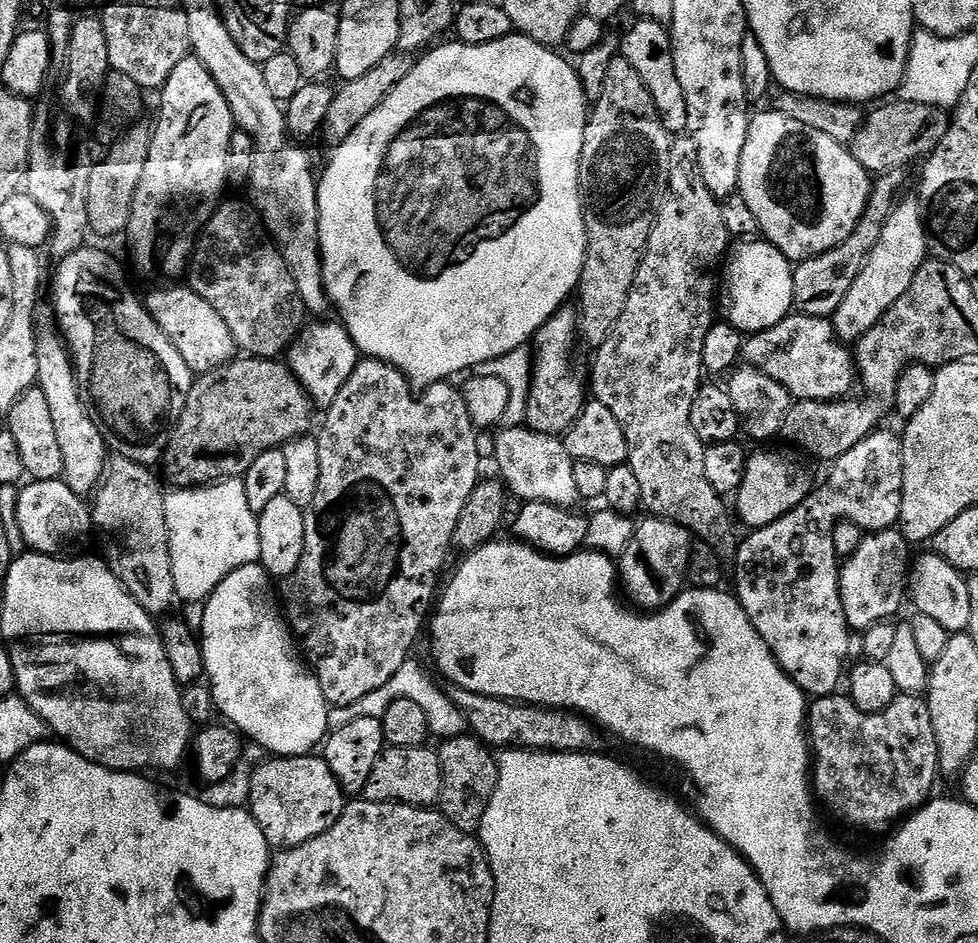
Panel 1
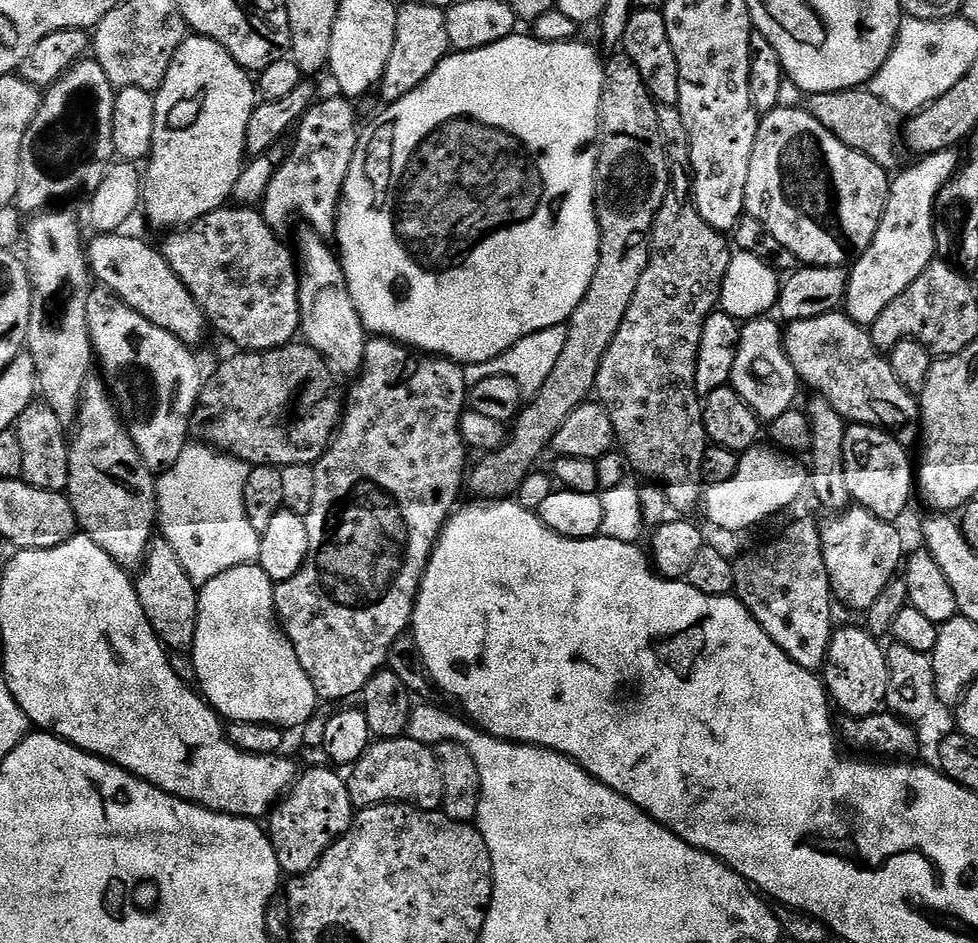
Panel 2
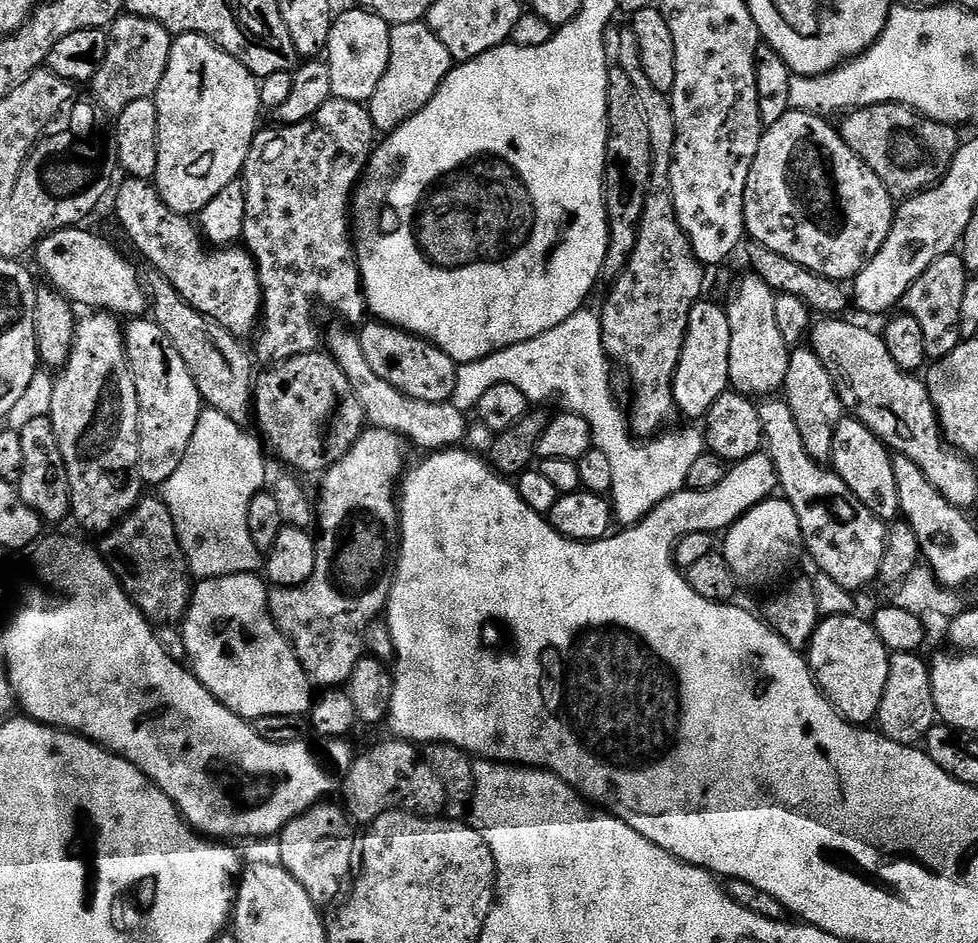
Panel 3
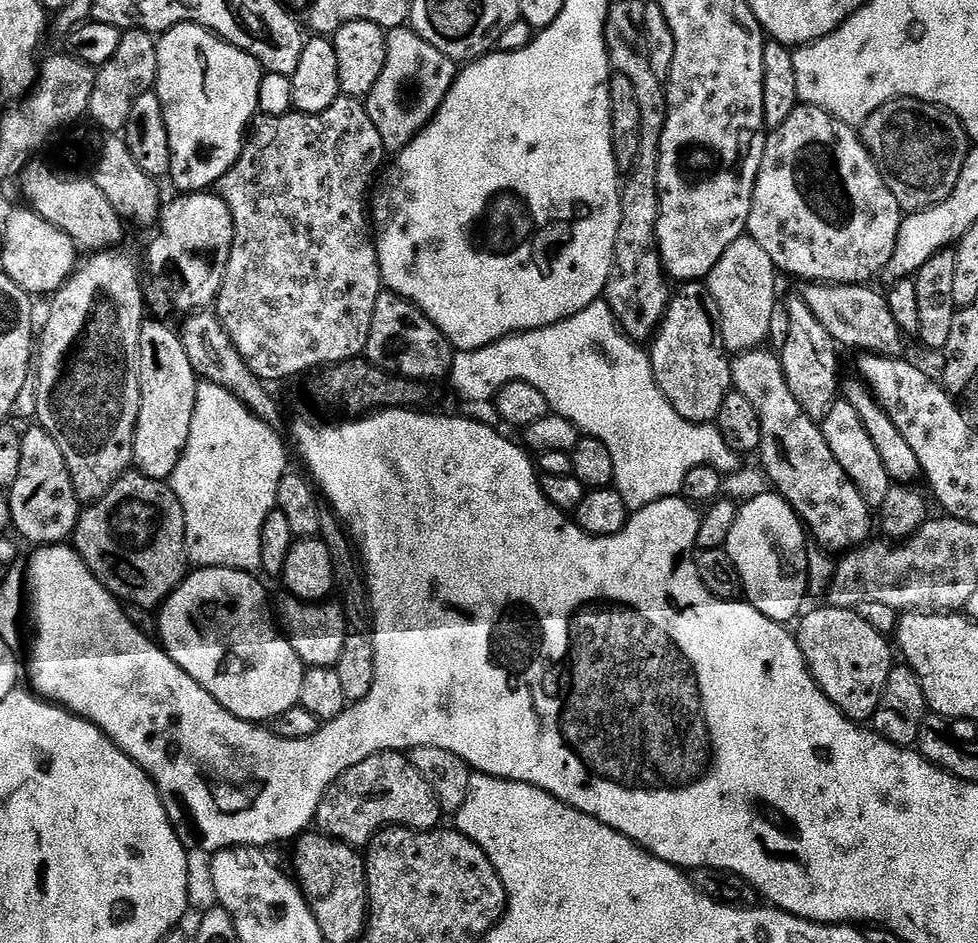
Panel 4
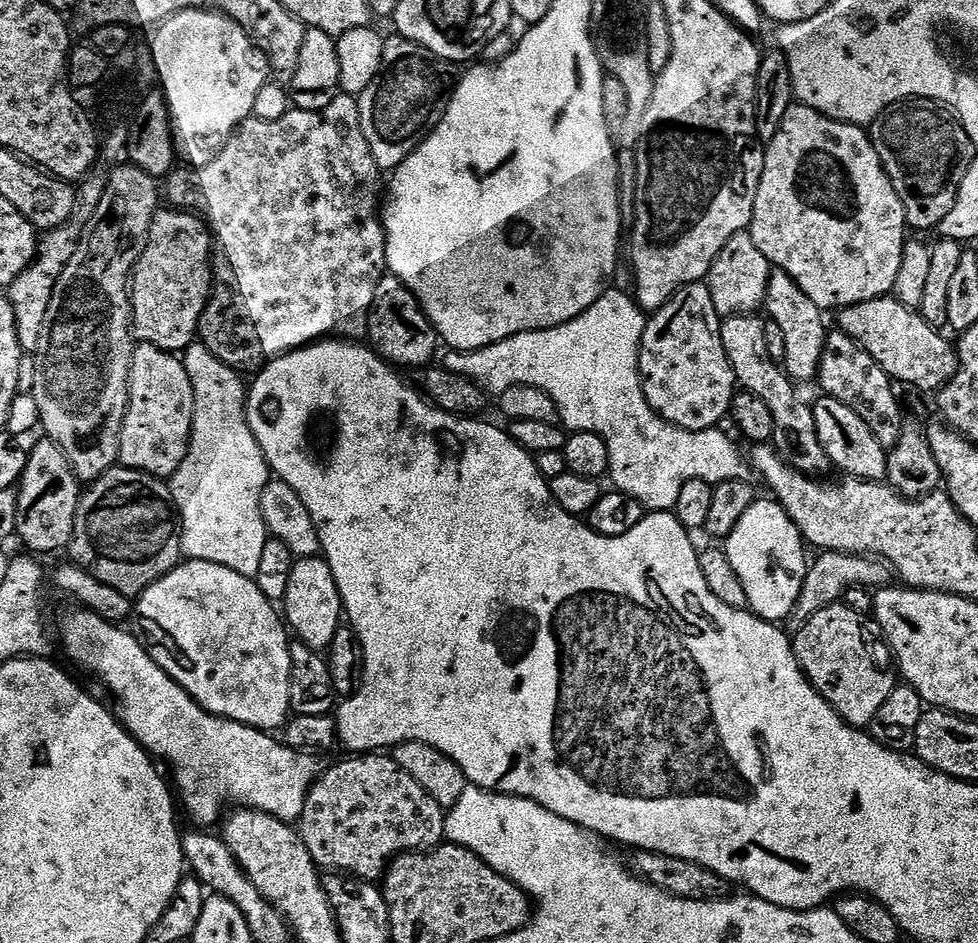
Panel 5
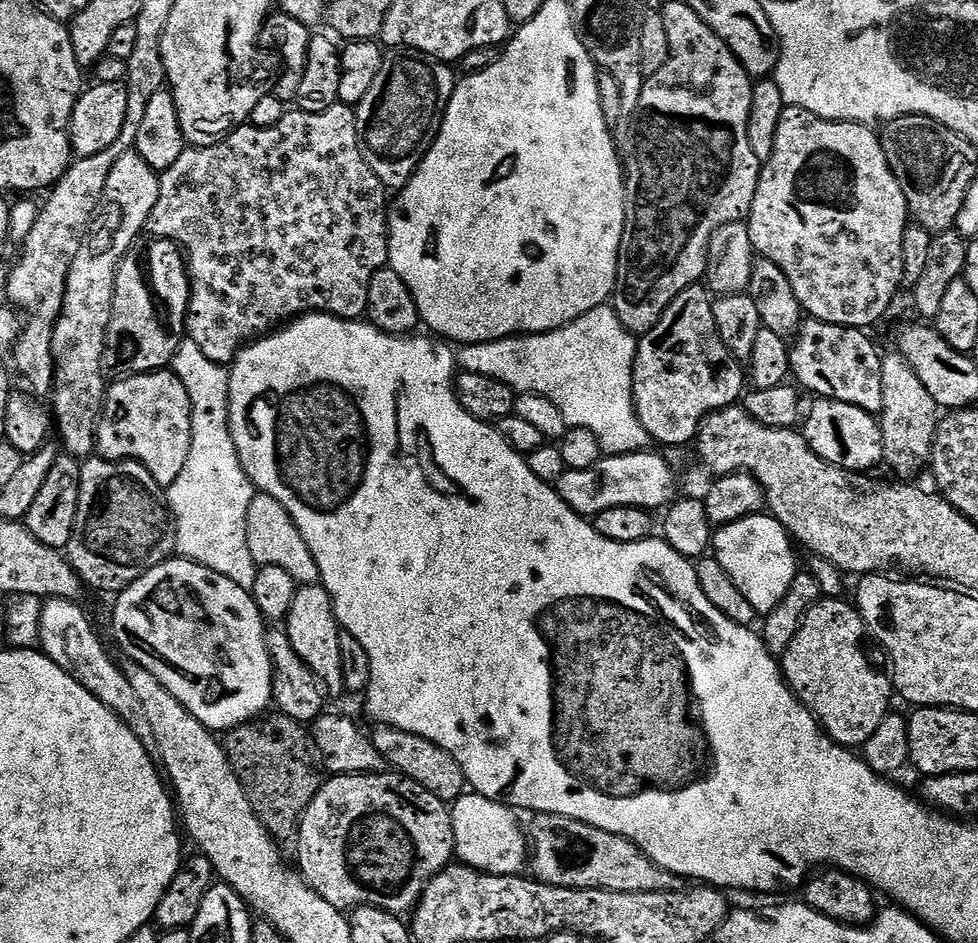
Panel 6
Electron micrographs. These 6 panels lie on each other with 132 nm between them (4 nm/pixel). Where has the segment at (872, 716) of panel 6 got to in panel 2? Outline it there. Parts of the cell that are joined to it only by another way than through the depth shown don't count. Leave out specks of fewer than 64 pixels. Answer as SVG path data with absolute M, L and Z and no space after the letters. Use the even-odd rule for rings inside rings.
M837 627L828 644L828 656L824 659L822 679L831 703L837 709L840 707L845 712L845 717L877 715L885 707L890 682L885 645L877 637L871 636L867 627Z

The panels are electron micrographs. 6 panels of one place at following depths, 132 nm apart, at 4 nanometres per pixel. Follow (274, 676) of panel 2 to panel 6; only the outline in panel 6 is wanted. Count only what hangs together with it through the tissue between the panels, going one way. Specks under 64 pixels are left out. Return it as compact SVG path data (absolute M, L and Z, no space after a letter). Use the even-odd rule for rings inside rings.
M169 558L142 574L142 578L125 588L115 600L112 632L116 635L117 646L128 655L131 663L150 670L150 674L213 733L227 733L269 711L274 679L272 655L268 649L269 629L249 589L192 560Z

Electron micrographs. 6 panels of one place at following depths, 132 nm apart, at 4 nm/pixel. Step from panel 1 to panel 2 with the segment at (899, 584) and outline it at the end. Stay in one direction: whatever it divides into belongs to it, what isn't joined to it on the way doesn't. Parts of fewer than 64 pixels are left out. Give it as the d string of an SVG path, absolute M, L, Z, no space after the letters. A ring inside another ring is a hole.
M849 506L820 528L822 554L826 562L826 574L832 587L832 595L848 608L860 614L874 606L878 594L886 590L890 581L897 579L906 556L904 540L895 523L878 518L870 510Z

